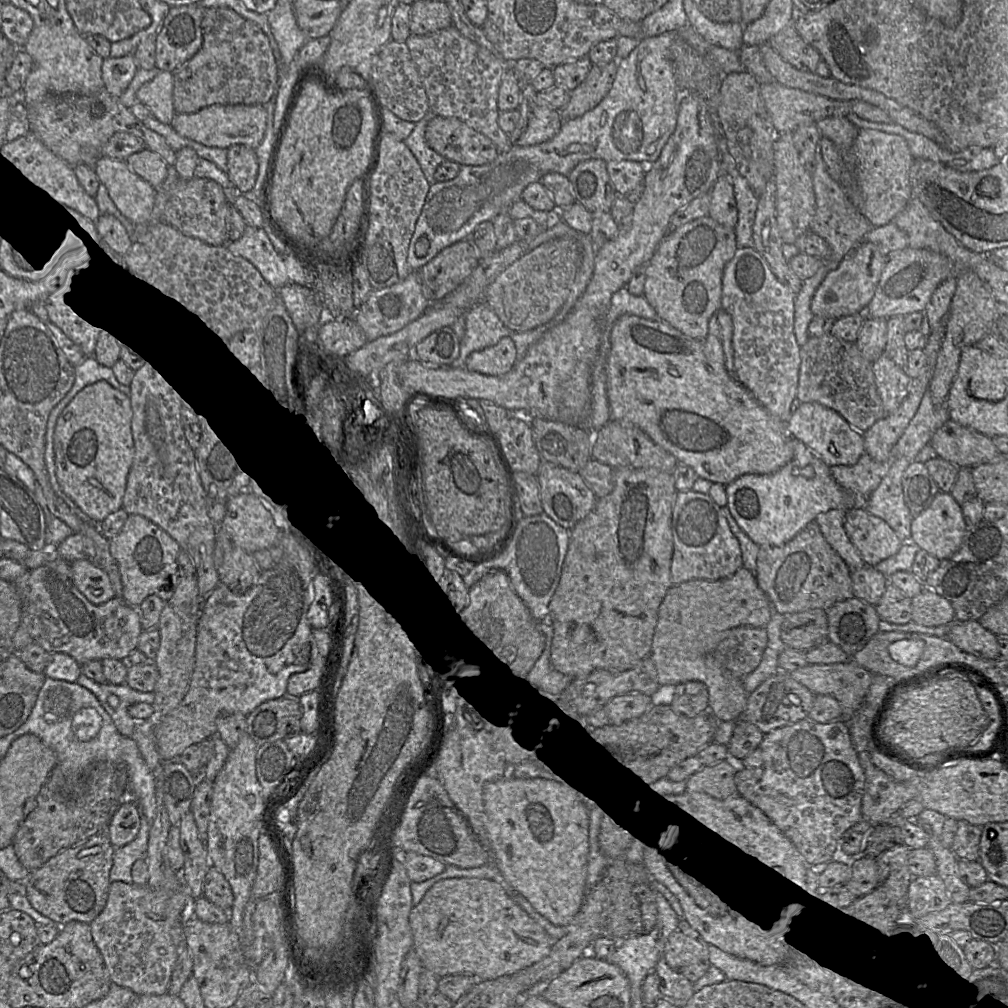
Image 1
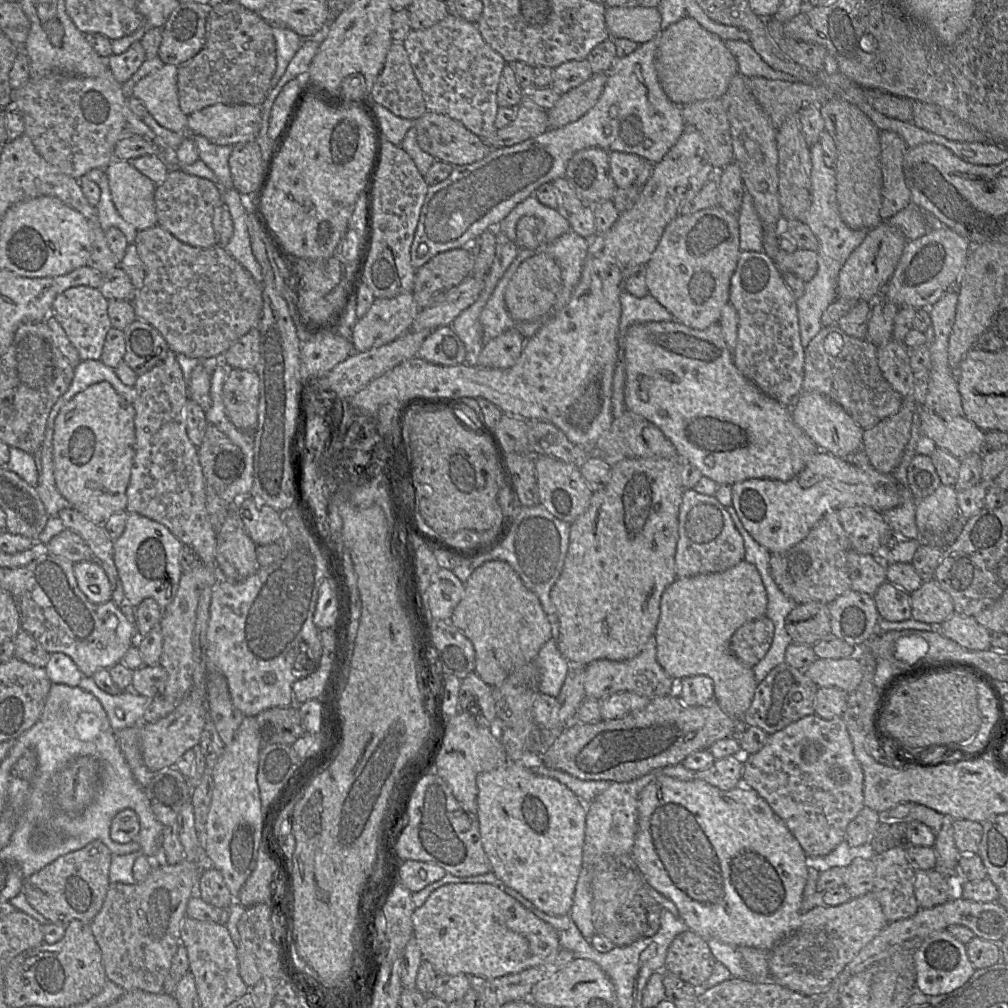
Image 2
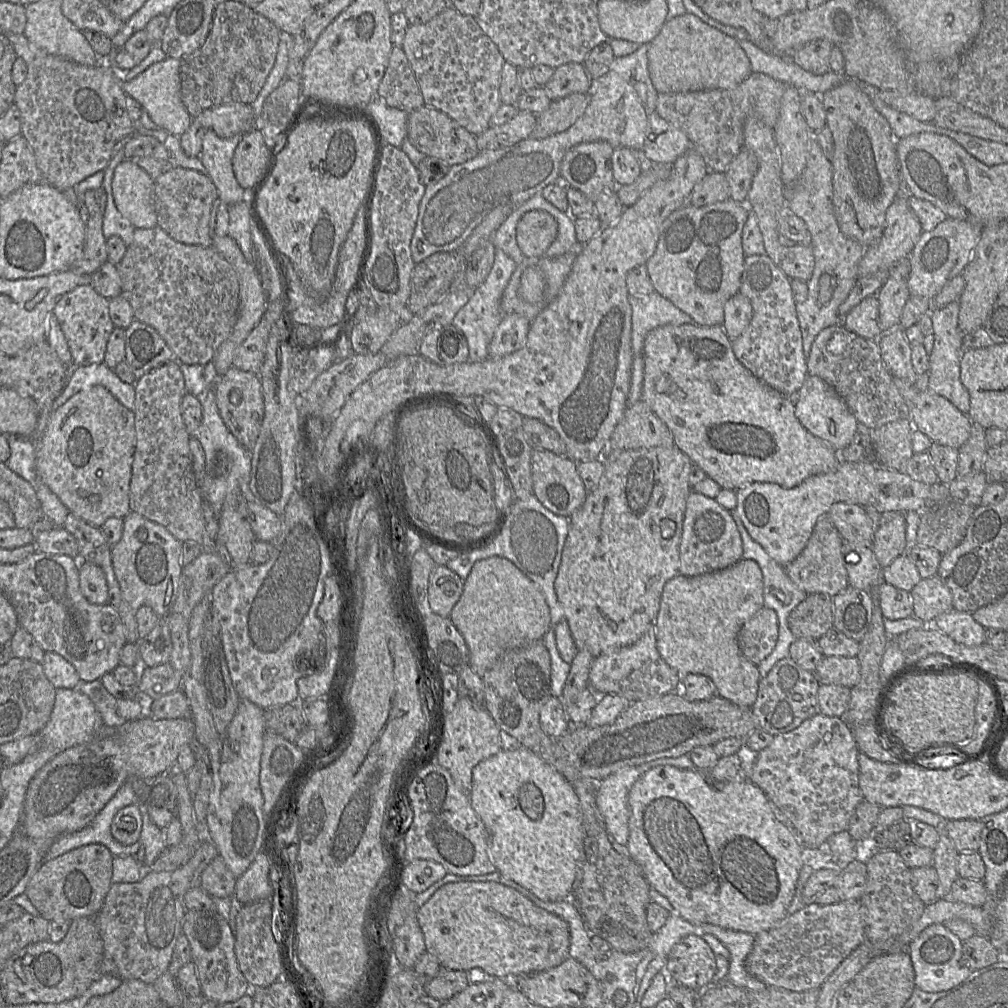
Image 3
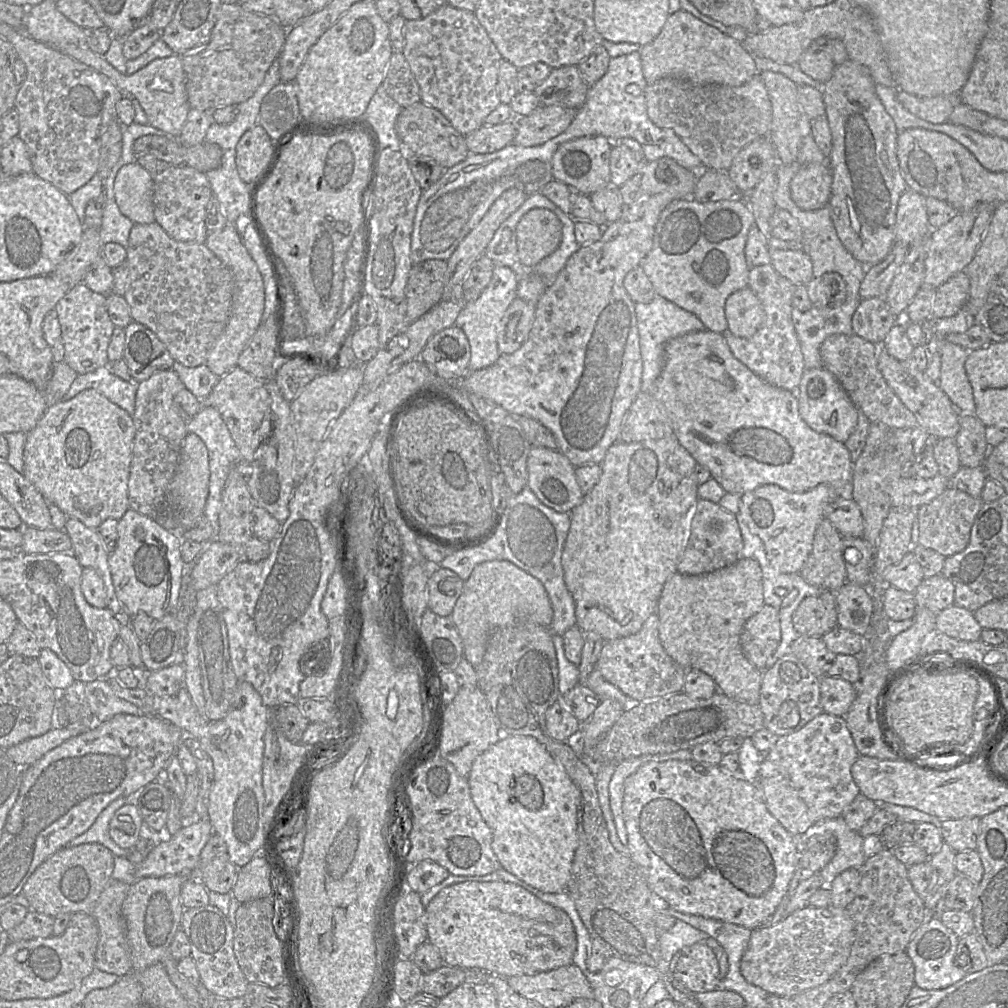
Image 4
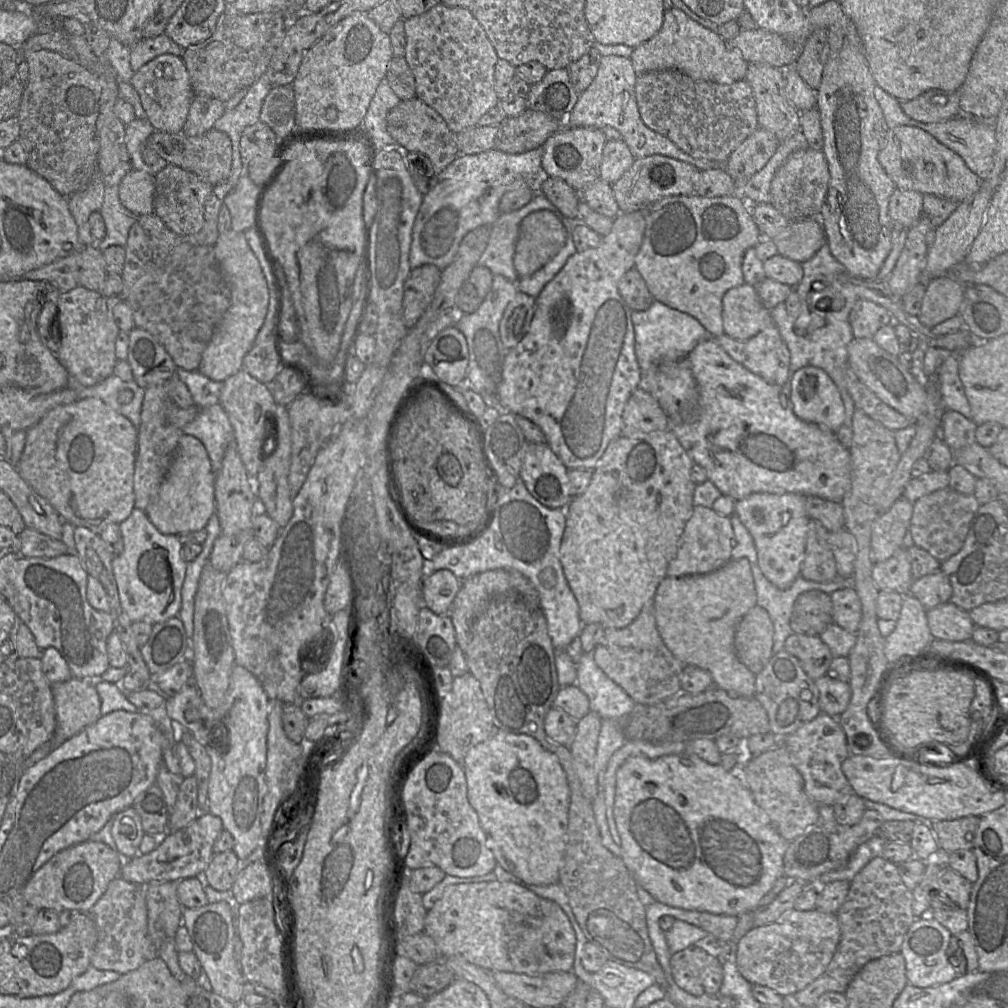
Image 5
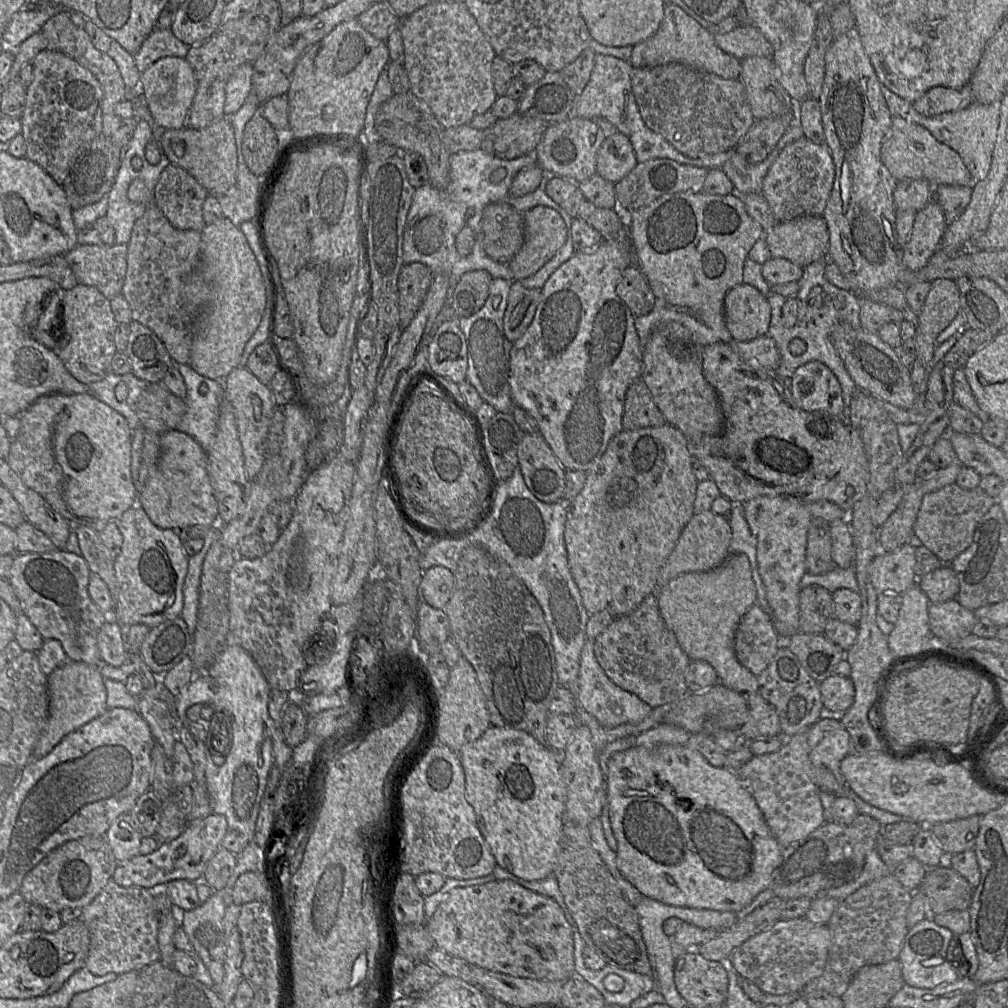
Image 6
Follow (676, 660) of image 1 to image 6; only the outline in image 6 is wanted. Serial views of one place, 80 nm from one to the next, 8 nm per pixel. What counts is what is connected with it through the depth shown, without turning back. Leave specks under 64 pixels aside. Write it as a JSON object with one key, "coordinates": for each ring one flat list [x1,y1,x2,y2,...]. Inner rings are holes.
{"coordinates":[[731,553,719,567,700,572,685,573,657,589,658,605,667,627,675,634,682,650,691,660,704,660,716,670,718,682,737,692,758,692,758,679,737,659,734,639,737,627,744,614,757,603,757,589,752,577,748,556]]}

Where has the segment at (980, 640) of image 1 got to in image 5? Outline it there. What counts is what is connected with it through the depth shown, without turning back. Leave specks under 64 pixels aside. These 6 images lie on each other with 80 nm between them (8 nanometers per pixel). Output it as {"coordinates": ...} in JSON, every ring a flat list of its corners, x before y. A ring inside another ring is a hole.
{"coordinates":[[947,602,927,611,927,621,935,640,962,642,972,639,975,625,965,611]]}

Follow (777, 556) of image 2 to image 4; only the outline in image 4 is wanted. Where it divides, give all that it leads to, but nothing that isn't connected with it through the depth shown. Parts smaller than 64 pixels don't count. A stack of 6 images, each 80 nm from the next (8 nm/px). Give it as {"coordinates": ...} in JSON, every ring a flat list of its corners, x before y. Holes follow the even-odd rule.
{"coordinates":[[827,519,819,523,812,550,799,572,808,584,834,592,846,584,846,569,842,558,843,537]]}

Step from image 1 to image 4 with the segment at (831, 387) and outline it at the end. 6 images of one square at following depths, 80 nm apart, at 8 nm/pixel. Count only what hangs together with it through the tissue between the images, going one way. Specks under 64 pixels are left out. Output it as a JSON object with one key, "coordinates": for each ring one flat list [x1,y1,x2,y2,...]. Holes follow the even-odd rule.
{"coordinates":[[833,334,820,345,822,367,835,377,858,411,870,423,884,424,889,429,916,428,913,413,889,387,878,369,878,358,883,350,881,343,867,341,856,334]]}

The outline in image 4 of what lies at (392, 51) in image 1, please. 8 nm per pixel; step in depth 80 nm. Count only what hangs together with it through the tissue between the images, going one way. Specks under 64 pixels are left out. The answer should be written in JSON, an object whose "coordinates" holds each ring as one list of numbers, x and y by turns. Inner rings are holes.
{"coordinates":[[402,52,392,53,382,86,403,108,421,101,419,84]]}

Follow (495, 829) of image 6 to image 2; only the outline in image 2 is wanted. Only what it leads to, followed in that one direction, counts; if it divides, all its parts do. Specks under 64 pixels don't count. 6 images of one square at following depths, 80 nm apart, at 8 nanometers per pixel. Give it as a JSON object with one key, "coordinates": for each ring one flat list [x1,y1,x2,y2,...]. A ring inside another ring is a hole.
{"coordinates":[[508,759,500,768,478,774,476,784,479,832,484,851,491,863,491,872,505,886,517,891,545,914,570,914,582,869,586,805,558,780,534,773,528,762]]}

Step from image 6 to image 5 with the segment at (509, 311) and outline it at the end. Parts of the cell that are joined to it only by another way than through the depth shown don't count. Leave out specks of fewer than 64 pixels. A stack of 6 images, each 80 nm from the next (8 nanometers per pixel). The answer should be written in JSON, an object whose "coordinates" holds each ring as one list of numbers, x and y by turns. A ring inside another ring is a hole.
{"coordinates":[[521,291,507,305,500,321,500,339,507,352,514,349,528,332,536,299]]}

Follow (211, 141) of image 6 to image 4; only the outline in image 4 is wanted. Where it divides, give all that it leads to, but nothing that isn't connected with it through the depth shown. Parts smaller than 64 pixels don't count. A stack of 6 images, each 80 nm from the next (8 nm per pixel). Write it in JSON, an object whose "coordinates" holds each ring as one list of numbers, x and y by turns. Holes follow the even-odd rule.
{"coordinates":[[145,135,133,143,136,158,154,155,158,160,171,166,190,167,207,173,221,164,222,149,218,144,203,141,195,146,183,145,179,137,165,135]]}

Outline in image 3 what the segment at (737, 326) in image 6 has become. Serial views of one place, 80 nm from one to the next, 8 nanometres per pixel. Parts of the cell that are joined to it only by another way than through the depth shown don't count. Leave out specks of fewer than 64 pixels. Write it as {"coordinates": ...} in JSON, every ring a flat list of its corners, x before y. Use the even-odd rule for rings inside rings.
{"coordinates":[[737,292,724,305,722,327,730,340,737,339,747,328,753,310,749,299]]}

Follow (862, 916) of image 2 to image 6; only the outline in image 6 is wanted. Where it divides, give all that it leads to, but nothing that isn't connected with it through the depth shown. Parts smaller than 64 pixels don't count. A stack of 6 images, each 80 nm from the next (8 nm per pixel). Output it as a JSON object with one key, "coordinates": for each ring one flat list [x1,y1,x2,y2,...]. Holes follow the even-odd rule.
{"coordinates":[[805,916,781,919,737,947,730,961,741,977,756,984,765,994,802,992,808,982,823,973,831,942,827,924,814,924]]}

